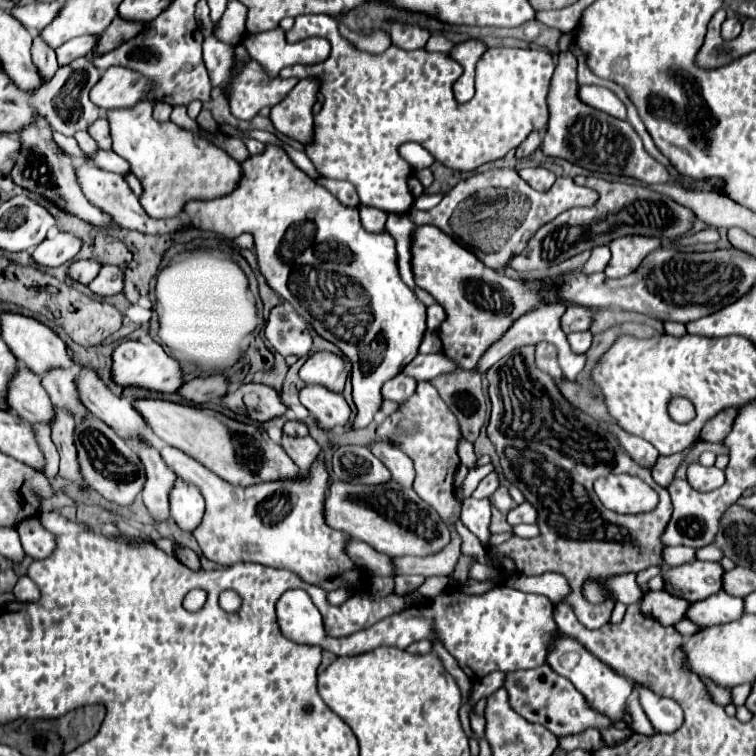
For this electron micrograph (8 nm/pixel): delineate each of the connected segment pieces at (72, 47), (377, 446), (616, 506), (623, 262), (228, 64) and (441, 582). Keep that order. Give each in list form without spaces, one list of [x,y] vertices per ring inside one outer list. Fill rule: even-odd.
[[[84,35],[84,37],[76,37],[68,43],[64,43],[62,47],[56,49],[58,55],[58,63],[66,65],[70,61],[74,61],[76,57],[92,57],[94,49],[98,45],[98,35]]]
[[[374,441],[370,445],[372,453],[388,467],[388,471],[392,473],[392,479],[396,483],[400,483],[402,487],[412,487],[414,481],[414,467],[408,455],[404,455],[398,447],[384,445],[384,441]]]
[[[634,475],[600,477],[594,483],[594,491],[604,507],[626,515],[648,513],[658,503],[657,493]]]
[[[622,237],[622,239],[614,239],[610,245],[612,251],[612,259],[606,267],[606,275],[612,279],[622,279],[626,275],[630,275],[640,263],[642,259],[654,251],[656,247],[660,247],[660,239],[658,237]]]
[[[210,35],[204,39],[204,63],[208,69],[208,75],[212,79],[212,85],[218,87],[228,103],[230,103],[230,111],[234,117],[238,119],[246,119],[246,115],[258,115],[258,111],[266,105],[276,105],[280,103],[298,83],[296,77],[292,79],[280,79],[280,77],[268,77],[268,73],[262,69],[262,65],[258,65],[254,59],[246,61],[240,69],[236,69],[236,53],[234,53],[234,45],[228,45],[224,41],[220,41],[216,35]]]
[[[429,577],[425,579],[424,583],[417,590],[427,598],[434,598],[444,591],[448,584],[449,578],[447,577]]]

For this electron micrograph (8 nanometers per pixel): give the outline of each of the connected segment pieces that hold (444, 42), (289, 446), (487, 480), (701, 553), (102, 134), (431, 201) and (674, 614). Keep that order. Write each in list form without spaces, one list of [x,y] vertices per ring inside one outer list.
[[[432,33],[430,39],[428,39],[428,43],[424,45],[426,51],[434,51],[434,53],[450,53],[452,47],[454,47],[454,43],[448,41],[448,39],[446,39],[444,35],[440,35],[440,33]]]
[[[282,435],[280,445],[288,453],[288,457],[292,457],[292,461],[296,463],[296,467],[300,471],[308,471],[312,467],[314,459],[320,453],[320,445],[312,437],[290,437],[290,435]]]
[[[492,471],[492,473],[488,473],[488,475],[478,483],[478,487],[476,487],[476,491],[472,493],[472,497],[476,497],[476,499],[486,499],[486,497],[490,497],[490,495],[498,489],[498,485],[500,485],[498,473]]]
[[[712,543],[712,545],[708,545],[708,547],[698,549],[698,551],[696,551],[696,557],[698,557],[698,559],[706,559],[706,561],[720,561],[720,559],[724,557],[724,553],[722,553],[720,547],[716,547],[716,545]]]
[[[100,117],[96,123],[92,123],[92,127],[88,127],[90,137],[98,143],[100,149],[110,149],[112,147],[112,139],[110,139],[110,131],[108,131],[108,121],[104,117]]]
[[[420,195],[418,199],[416,199],[416,203],[414,203],[414,207],[416,209],[432,209],[432,207],[436,207],[438,203],[440,203],[440,199],[442,199],[442,195]]]
[[[650,591],[640,601],[640,611],[664,625],[676,625],[682,621],[688,607],[690,603],[686,599],[680,599],[668,591]]]

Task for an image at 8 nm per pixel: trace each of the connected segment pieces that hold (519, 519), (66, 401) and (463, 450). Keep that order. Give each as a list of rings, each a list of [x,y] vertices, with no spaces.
[[[524,501],[522,505],[518,505],[516,509],[512,509],[512,511],[508,513],[508,523],[510,523],[512,527],[518,525],[518,523],[536,523],[536,517],[538,517],[536,509],[534,509],[528,501]]]
[[[56,369],[56,371],[50,371],[48,375],[42,375],[42,387],[48,391],[48,397],[52,399],[52,403],[56,403],[56,407],[72,413],[76,421],[80,421],[84,415],[88,415],[86,407],[78,399],[72,369],[68,369],[68,371]]]
[[[460,439],[460,459],[462,463],[468,467],[468,469],[476,469],[476,461],[478,457],[474,455],[474,449],[472,449],[472,443],[466,441],[466,439]]]

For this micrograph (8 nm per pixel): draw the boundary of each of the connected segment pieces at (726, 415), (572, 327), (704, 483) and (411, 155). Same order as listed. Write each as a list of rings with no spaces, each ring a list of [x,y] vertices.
[[[726,407],[726,411],[720,411],[712,419],[708,419],[708,423],[704,425],[700,433],[700,439],[710,441],[710,443],[722,443],[726,435],[732,431],[732,423],[738,415],[738,409],[740,407]]]
[[[569,306],[562,315],[564,333],[572,331],[588,331],[594,321],[594,311],[583,306]]]
[[[692,463],[686,469],[686,481],[696,491],[712,491],[714,487],[720,487],[724,483],[724,471],[716,467],[702,467],[698,463]]]
[[[404,143],[402,147],[399,147],[399,154],[416,171],[426,169],[426,167],[430,167],[434,163],[434,157],[428,155],[428,151],[418,143]]]

